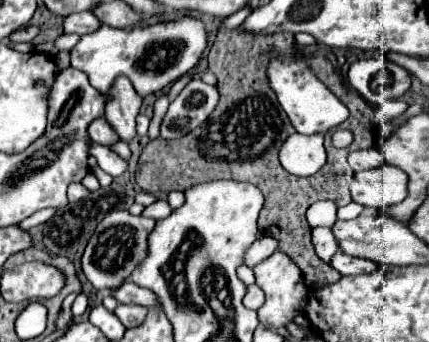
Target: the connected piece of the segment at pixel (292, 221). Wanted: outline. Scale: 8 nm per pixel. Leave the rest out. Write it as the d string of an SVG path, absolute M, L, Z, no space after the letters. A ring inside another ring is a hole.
M221 27L217 33L215 43L209 51L209 71L213 71L219 79L217 89L221 93L217 109L211 113L211 121L203 123L189 135L181 139L155 139L149 141L141 153L139 165L137 165L137 185L147 193L167 193L167 191L187 191L193 185L199 185L203 181L213 179L233 179L233 181L247 181L261 189L265 195L263 211L259 213L259 235L273 235L279 243L279 251L289 255L293 263L301 269L305 275L305 283L309 289L319 289L325 285L333 285L341 279L339 271L335 271L331 265L323 263L315 247L311 243L311 227L307 223L307 209L311 203L329 199L335 201L339 207L351 203L349 195L349 181L351 175L347 171L347 153L363 147L371 147L373 141L373 107L363 101L363 97L349 89L343 75L337 73L333 63L325 59L323 55L315 57L311 55L311 65L317 73L317 77L349 107L351 115L341 125L341 129L349 129L353 133L353 143L345 149L337 149L331 141L331 135L327 137L327 163L319 171L317 177L311 179L297 179L295 175L283 171L279 163L279 147L283 141L293 133L293 127L285 115L285 111L279 107L279 101L275 93L269 89L265 69L269 57L275 57L275 51L283 51L283 55L295 55L295 39L291 33L275 33L275 35L255 35L247 33L243 29L227 29ZM363 121L363 129L361 129ZM317 181L319 185L313 185ZM283 221L283 225L279 225Z

